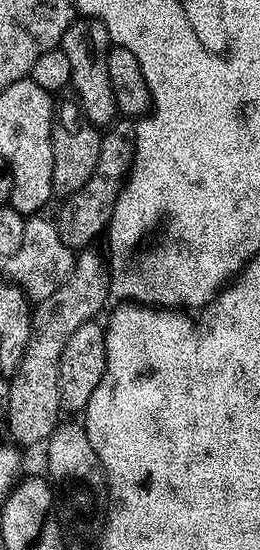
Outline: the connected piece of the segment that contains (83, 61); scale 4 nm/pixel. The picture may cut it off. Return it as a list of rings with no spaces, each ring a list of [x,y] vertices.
[[[77,18],[66,30],[60,39],[59,48],[66,54],[70,61],[70,88],[80,109],[86,114],[91,124],[108,126],[117,119],[116,103],[114,102],[114,86],[110,86],[110,69],[106,67],[106,58],[110,41],[108,31],[101,20],[95,18]]]

